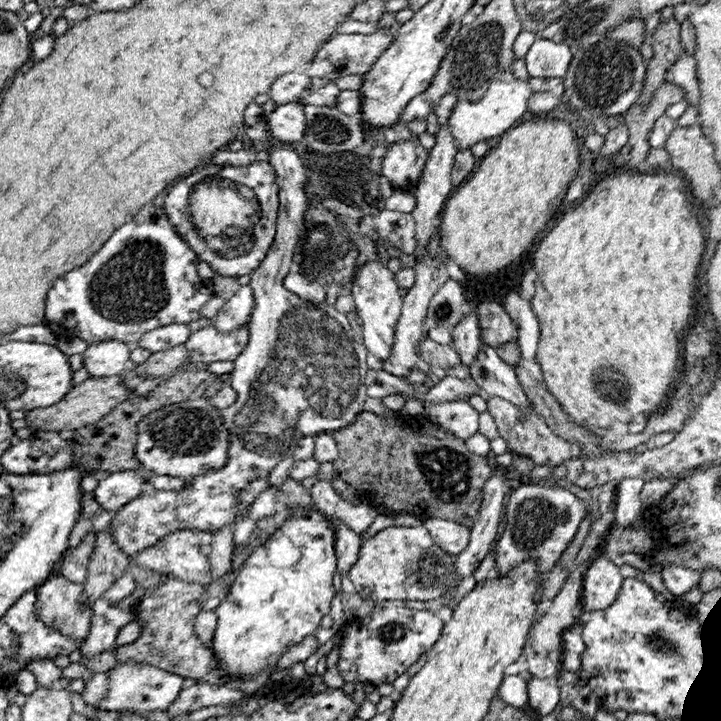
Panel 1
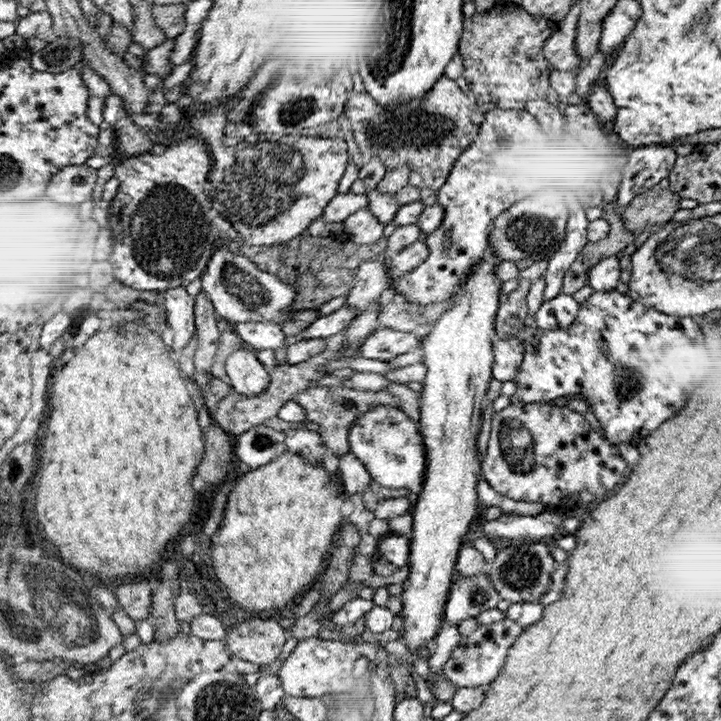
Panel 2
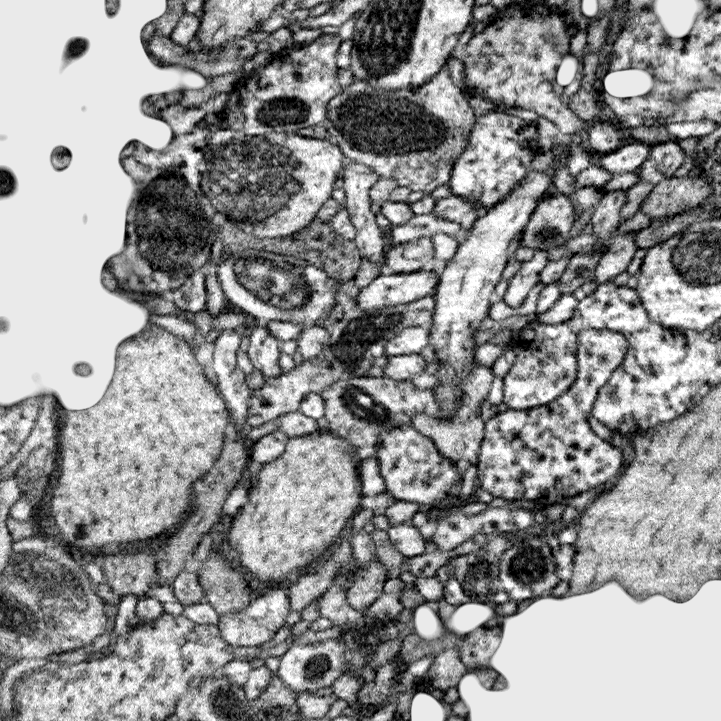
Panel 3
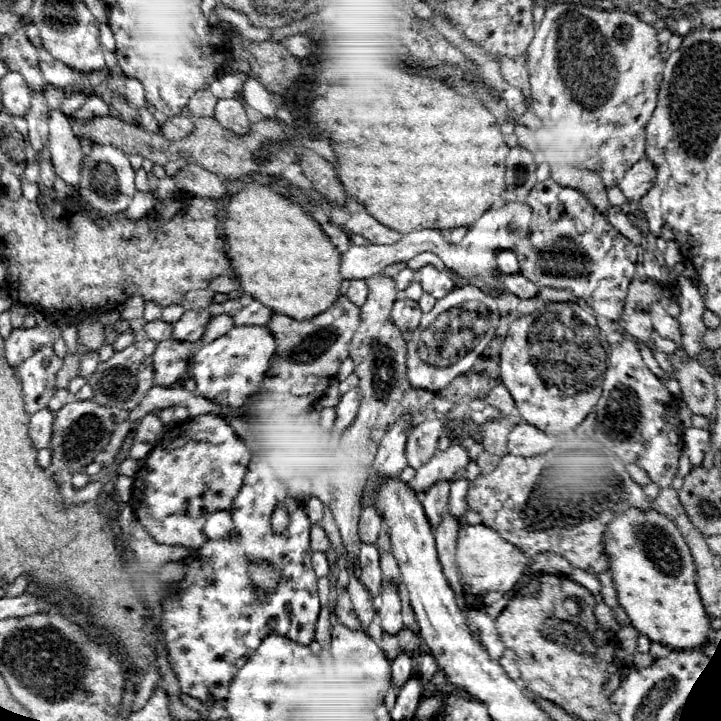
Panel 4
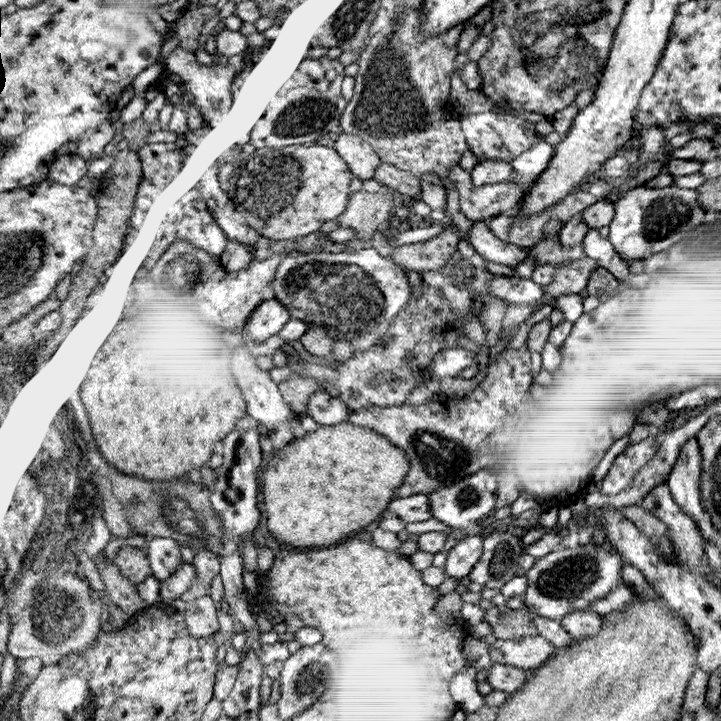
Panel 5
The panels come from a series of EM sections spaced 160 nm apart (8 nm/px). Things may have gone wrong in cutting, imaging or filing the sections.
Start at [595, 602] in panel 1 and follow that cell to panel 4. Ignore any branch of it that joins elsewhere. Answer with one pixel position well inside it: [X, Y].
[635, 183]

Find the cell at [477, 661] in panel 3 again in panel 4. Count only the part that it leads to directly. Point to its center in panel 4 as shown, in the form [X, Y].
[36, 373]

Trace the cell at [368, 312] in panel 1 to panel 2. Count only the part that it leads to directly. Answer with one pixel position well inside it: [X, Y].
[385, 438]

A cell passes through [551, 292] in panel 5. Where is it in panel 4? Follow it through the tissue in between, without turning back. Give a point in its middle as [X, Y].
[377, 348]

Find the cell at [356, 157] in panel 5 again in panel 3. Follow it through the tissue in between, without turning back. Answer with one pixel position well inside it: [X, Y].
[358, 179]

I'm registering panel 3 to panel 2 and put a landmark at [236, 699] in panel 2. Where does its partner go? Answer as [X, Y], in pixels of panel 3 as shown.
[229, 686]

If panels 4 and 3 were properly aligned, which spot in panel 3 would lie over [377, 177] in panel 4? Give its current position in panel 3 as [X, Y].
[187, 434]

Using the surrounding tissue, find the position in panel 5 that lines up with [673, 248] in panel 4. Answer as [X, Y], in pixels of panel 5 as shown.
[105, 109]

